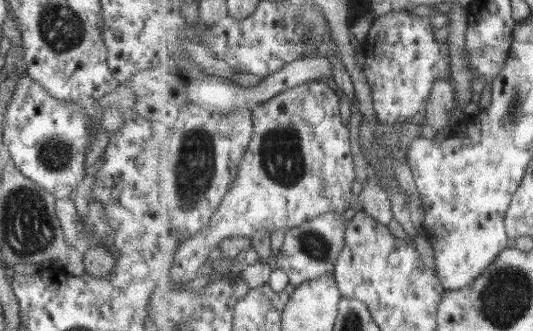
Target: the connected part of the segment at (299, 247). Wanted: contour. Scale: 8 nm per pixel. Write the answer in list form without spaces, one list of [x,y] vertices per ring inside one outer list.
[[[322,215],[299,227],[288,228],[284,245],[277,255],[279,258],[275,265],[287,271],[291,283],[296,287],[309,280],[313,281],[329,274],[335,274],[337,262],[348,244],[348,225],[343,215],[341,219],[335,215]]]

